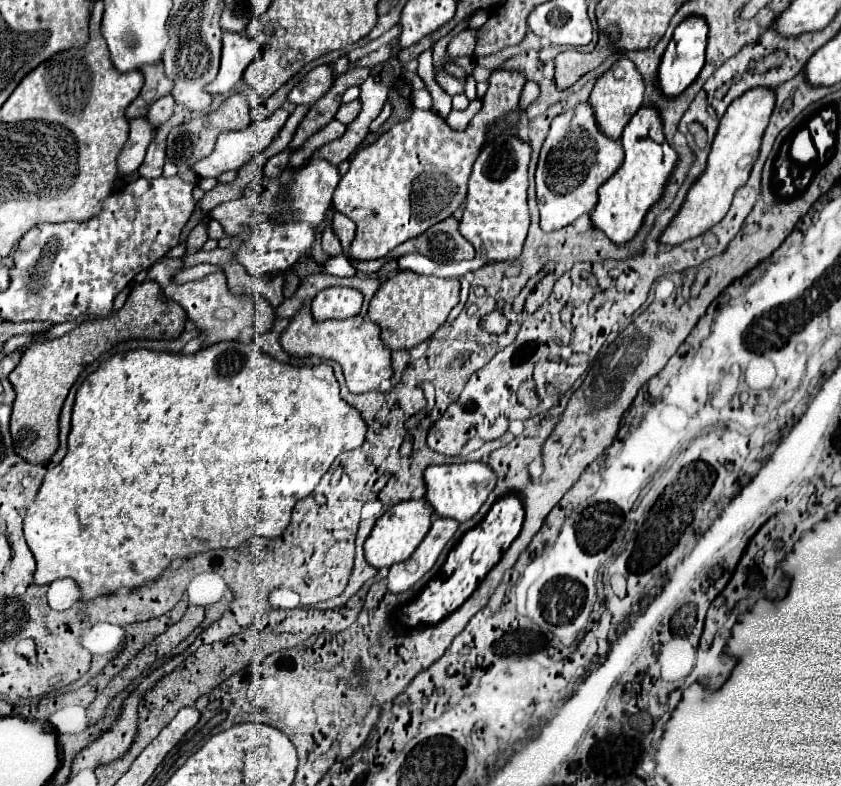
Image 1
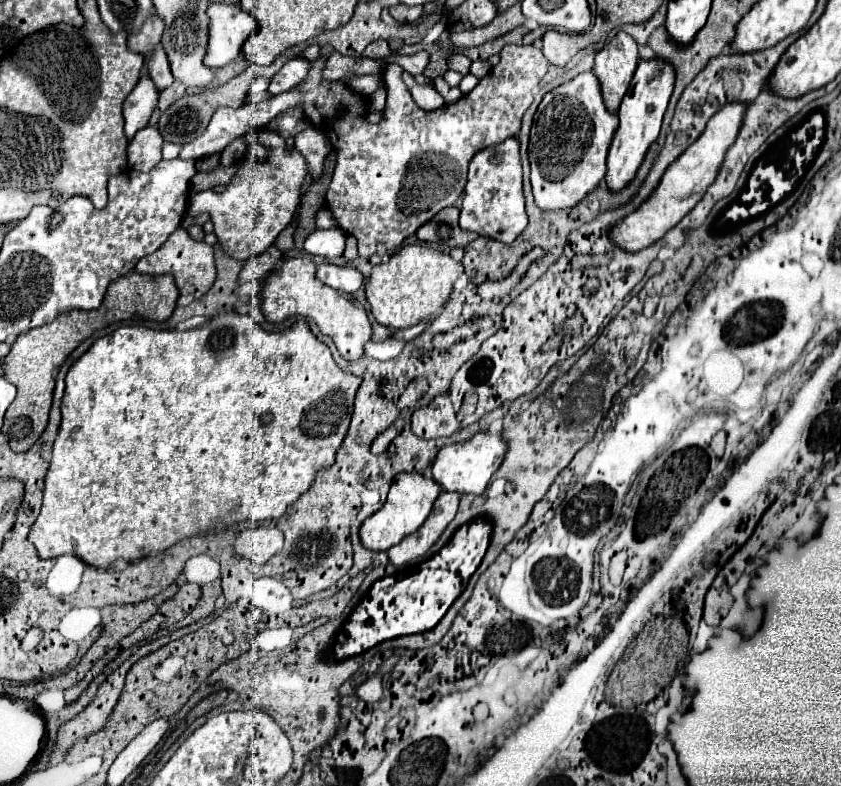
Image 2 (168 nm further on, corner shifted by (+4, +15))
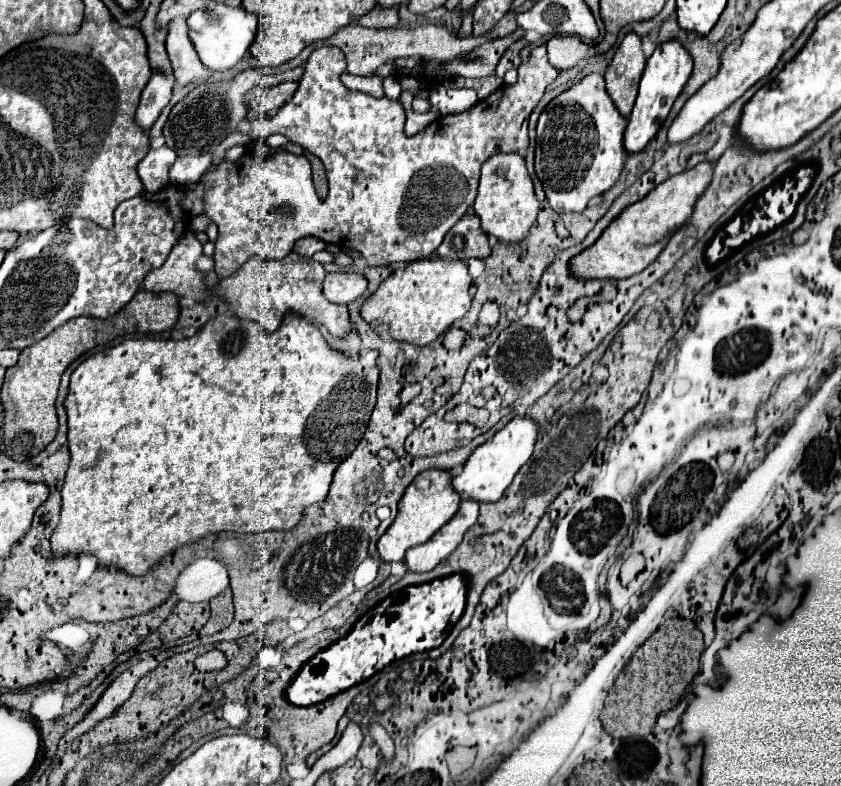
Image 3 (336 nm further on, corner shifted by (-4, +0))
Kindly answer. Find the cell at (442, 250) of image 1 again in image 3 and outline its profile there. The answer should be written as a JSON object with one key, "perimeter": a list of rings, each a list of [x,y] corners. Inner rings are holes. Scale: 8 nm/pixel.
{"perimeter":[[[463,216],[447,234],[437,254],[445,260],[469,260],[487,258],[491,254],[487,236],[479,228],[477,216]]]}

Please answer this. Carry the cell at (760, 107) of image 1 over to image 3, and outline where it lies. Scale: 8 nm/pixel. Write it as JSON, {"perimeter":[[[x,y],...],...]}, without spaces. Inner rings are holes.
{"perimeter":[[[701,162],[691,170],[685,170],[663,184],[659,184],[649,196],[625,208],[625,212],[615,218],[599,240],[589,246],[583,254],[571,260],[571,272],[577,278],[629,278],[645,270],[669,244],[673,232],[677,232],[691,218],[697,200],[709,188],[713,178],[713,168],[717,162]]]}

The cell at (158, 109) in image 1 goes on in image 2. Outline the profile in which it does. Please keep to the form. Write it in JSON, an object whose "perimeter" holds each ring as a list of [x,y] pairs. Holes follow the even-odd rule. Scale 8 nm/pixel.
{"perimeter":[[[163,47],[153,49],[153,57],[149,57],[149,61],[145,61],[147,69],[149,69],[149,77],[155,81],[157,89],[167,89],[173,83],[173,75],[169,69],[169,61],[165,57]]]}

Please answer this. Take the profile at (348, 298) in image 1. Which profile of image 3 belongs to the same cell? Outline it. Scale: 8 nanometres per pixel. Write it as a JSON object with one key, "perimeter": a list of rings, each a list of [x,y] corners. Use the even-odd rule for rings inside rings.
{"perimeter":[[[331,272],[325,276],[323,292],[335,304],[349,304],[363,296],[367,290],[367,280],[361,274],[351,272]]]}

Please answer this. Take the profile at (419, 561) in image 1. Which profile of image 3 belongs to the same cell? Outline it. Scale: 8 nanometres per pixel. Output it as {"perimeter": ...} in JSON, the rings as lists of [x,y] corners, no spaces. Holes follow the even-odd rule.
{"perimeter":[[[461,500],[457,514],[445,526],[441,526],[439,532],[435,532],[425,544],[407,550],[405,554],[407,570],[411,572],[433,570],[459,546],[463,534],[477,522],[477,516],[479,516],[479,504],[473,504],[473,500]]]}

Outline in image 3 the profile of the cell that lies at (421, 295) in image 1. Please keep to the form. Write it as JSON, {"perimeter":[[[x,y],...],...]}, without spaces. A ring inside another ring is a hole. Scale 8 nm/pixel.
{"perimeter":[[[425,258],[407,262],[405,266],[395,268],[391,276],[363,304],[361,316],[379,336],[425,346],[437,340],[455,320],[459,320],[469,310],[471,284],[473,280],[461,260],[449,262],[443,258]]]}

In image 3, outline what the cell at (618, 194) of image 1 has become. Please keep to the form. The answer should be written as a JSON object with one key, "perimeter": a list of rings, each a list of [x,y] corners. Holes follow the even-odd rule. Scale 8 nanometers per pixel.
{"perimeter":[[[665,42],[657,46],[653,56],[647,60],[647,66],[645,66],[645,72],[639,84],[639,94],[637,94],[637,100],[629,116],[627,130],[625,130],[625,152],[627,154],[639,154],[655,140],[673,102],[677,100],[683,86],[687,84],[691,70],[693,70],[693,60],[679,42]]]}

